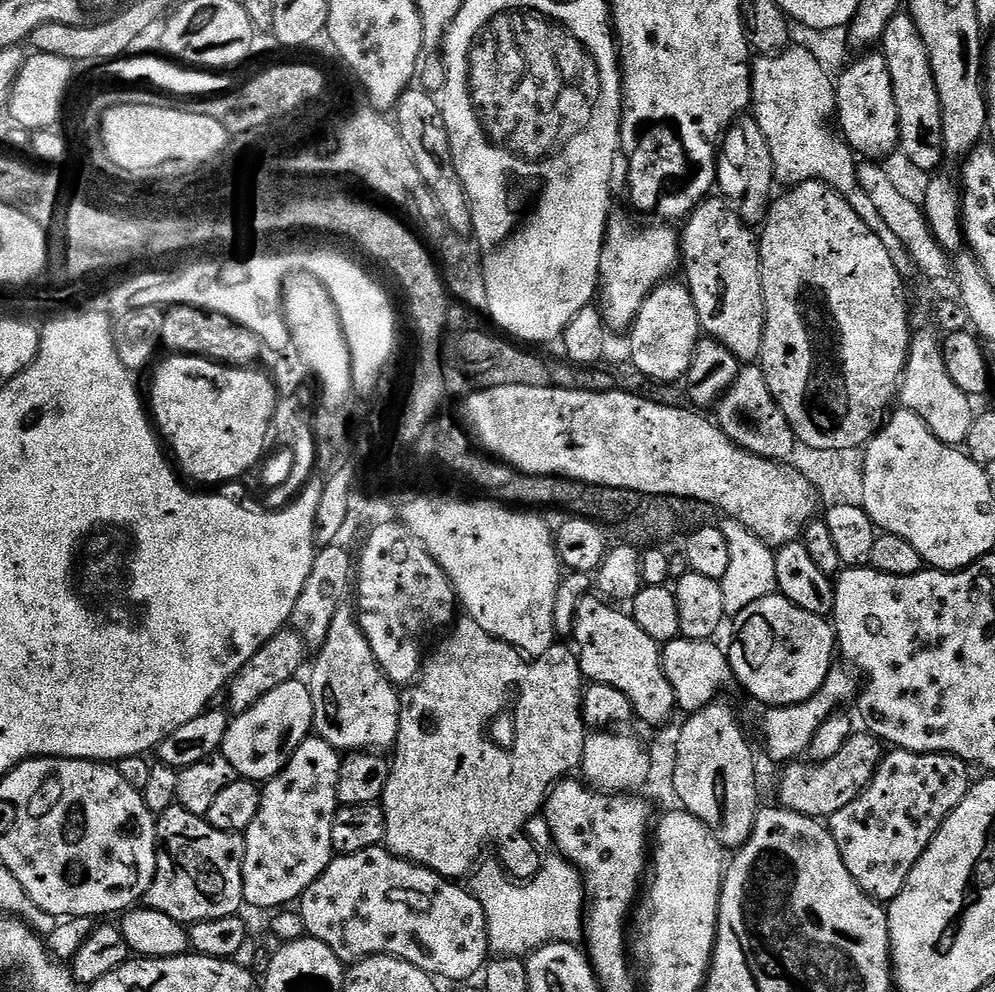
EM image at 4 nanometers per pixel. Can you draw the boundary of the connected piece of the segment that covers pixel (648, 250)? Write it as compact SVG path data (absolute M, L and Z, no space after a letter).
M620 210L608 217L608 233L604 235L604 249L600 263L598 304L604 323L613 333L624 334L631 329L648 295L665 283L682 264L682 236L675 227L648 228L639 232Z

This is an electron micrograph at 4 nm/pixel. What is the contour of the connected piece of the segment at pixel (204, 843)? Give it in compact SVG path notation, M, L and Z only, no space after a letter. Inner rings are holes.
M173 806L159 813L156 842L156 876L148 888L147 907L170 914L170 918L185 926L230 918L245 907L244 838L241 833L214 830L207 818Z

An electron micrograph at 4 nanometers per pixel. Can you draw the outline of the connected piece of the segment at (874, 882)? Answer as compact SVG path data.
M892 750L881 760L870 786L861 796L854 798L846 810L838 810L838 814L827 817L826 827L832 834L832 840L838 842L838 850L842 854L842 862L846 862L846 870L850 870L850 878L858 882L858 886L872 900L887 906L906 886L906 878L910 878L910 870L922 858L926 846L938 834L942 822L962 802L970 787L967 780L967 764L957 756L922 754L921 752L905 752Z

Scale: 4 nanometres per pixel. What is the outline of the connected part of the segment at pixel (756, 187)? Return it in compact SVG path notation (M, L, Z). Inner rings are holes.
M741 118L724 133L723 141L718 148L716 184L718 192L720 188L721 197L740 203L738 211L745 224L756 226L767 217L770 201L774 196L774 169L770 146L754 118Z

